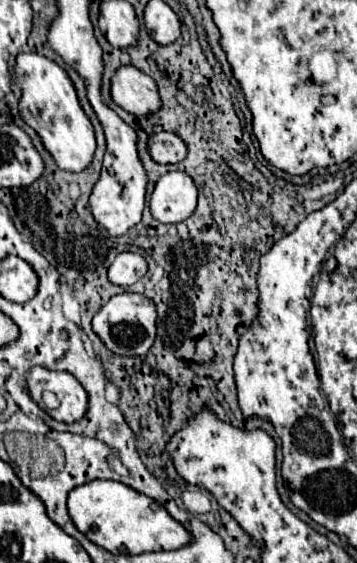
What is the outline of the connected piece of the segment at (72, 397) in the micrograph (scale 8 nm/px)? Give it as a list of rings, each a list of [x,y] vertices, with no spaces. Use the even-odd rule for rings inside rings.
[[[33,367],[27,373],[27,391],[31,399],[55,421],[75,423],[87,411],[87,393],[79,385],[79,381],[75,381],[75,377],[71,377],[69,373],[51,371],[45,367]],[[43,391],[55,393],[61,405],[57,409],[47,409],[41,399]]]

